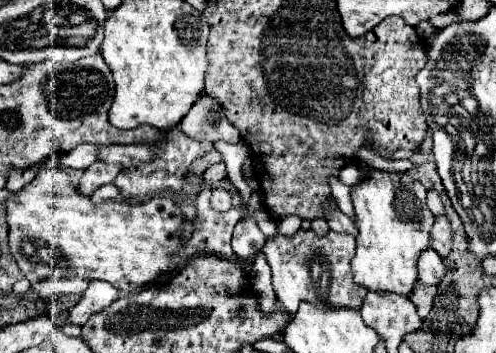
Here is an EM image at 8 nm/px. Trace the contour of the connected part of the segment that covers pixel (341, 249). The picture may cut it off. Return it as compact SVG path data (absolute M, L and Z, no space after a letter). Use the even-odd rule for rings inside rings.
M299 228L293 236L275 234L273 238L267 238L263 246L263 254L273 272L275 296L291 314L297 312L301 300L361 308L367 290L361 284L355 284L353 280L353 272L349 266L353 252L355 236L345 232L337 234L333 230L329 230L325 236L319 236L311 228Z

